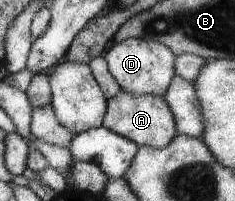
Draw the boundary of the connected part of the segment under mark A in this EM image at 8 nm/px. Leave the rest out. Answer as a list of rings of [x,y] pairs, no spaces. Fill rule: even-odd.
[[[121,89],[113,98],[106,101],[102,125],[138,146],[149,146],[155,149],[165,147],[177,132],[172,111],[161,96],[133,95]]]

